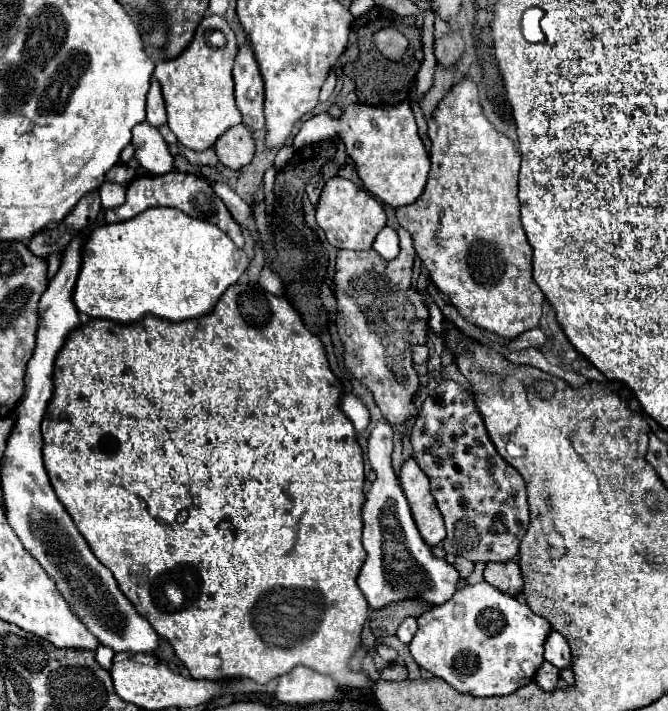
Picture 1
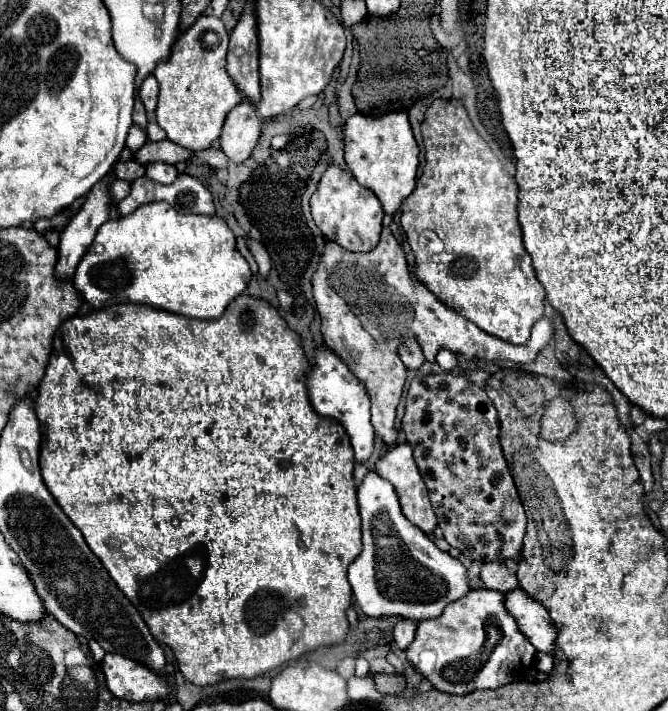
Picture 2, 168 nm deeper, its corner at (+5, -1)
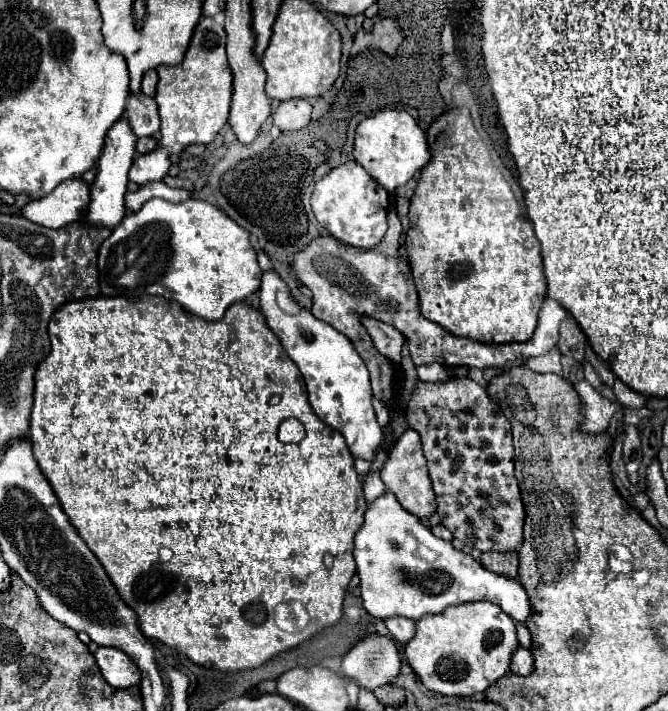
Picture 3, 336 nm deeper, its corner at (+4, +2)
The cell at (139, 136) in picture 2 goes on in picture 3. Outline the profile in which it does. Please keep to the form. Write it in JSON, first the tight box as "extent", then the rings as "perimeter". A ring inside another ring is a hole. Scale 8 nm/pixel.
{"extent":[126,92,160,138],"perimeter":[[[144,92],[130,94],[126,102],[126,118],[138,138],[142,136],[154,136],[160,130],[160,116],[158,116],[158,104],[154,98],[144,96]]]}

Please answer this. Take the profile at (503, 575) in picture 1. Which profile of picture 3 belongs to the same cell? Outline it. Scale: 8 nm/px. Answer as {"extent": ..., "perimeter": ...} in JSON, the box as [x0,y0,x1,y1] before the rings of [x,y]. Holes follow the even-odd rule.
{"extent":[480,552,518,578],"perimeter":[[[484,552],[480,562],[490,572],[512,576],[512,578],[518,576],[518,554],[516,552]]]}

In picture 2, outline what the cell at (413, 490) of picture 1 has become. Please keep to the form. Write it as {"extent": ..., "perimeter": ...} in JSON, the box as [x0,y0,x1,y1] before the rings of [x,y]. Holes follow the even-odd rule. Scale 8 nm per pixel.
{"extent":[375,443,437,535],"perimeter":[[[403,443],[403,445],[397,445],[397,447],[389,449],[389,451],[375,463],[375,469],[377,469],[377,473],[379,473],[383,479],[387,479],[387,481],[393,483],[393,487],[395,487],[395,491],[397,491],[397,497],[399,497],[399,503],[401,503],[401,509],[403,509],[403,515],[405,515],[413,525],[417,525],[423,533],[431,535],[431,533],[435,531],[435,527],[437,527],[437,519],[435,519],[431,501],[429,501],[429,497],[427,497],[427,487],[425,487],[425,483],[423,483],[423,479],[421,479],[421,475],[419,475],[419,469],[417,469],[417,465],[415,465],[415,461],[413,461],[413,451],[411,451],[411,447],[409,447],[407,443]]]}

